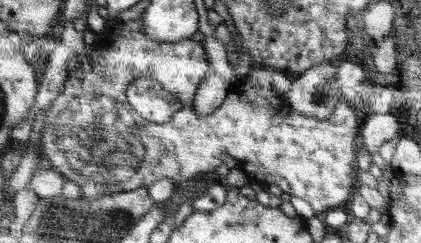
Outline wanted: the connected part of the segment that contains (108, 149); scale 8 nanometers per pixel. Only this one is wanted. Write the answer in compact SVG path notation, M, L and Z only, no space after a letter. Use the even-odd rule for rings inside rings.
M141 18L136 20L129 20L128 22L120 22L120 34L118 37L113 37L112 32L107 33L106 41L100 43L98 51L92 52L91 55L84 53L84 60L80 62L80 68L76 72L72 72L68 76L65 87L62 93L54 99L52 106L43 112L44 114L44 131L42 131L42 138L38 140L38 150L40 152L40 157L46 163L48 167L52 170L56 170L58 173L64 177L65 180L74 181L78 187L80 187L80 199L93 200L98 199L100 196L104 195L114 195L124 191L133 191L139 188L148 188L150 185L156 183L158 180L169 178L176 182L184 182L185 180L190 180L196 177L198 174L207 173L208 171L213 171L219 165L222 165L222 155L228 153L230 157L236 159L239 163L240 169L244 172L244 175L250 181L257 181L258 183L263 182L267 185L276 185L280 187L284 193L288 193L291 196L300 197L304 201L312 206L315 211L314 216L322 217L324 213L330 211L334 208L347 207L350 204L351 196L356 192L356 187L358 184L357 177L354 176L354 161L357 161L357 151L359 151L359 140L360 140L360 129L361 120L359 118L358 112L352 109L352 107L342 99L337 107L334 108L332 116L326 120L307 118L306 115L299 115L291 109L287 101L284 99L282 94L278 94L278 91L274 89L274 83L272 83L272 77L264 73L253 73L247 76L238 77L234 85L231 86L228 91L228 95L225 97L224 102L210 115L206 117L198 117L196 111L194 111L194 96L196 91L200 86L200 83L205 79L209 69L211 68L208 61L204 61L202 57L204 51L200 51L202 47L200 45L192 45L193 41L190 39L184 39L176 43L171 42L154 42L150 38L146 38L145 32L143 31L143 21ZM150 75L156 82L162 85L162 88L168 93L173 95L174 101L178 101L182 108L178 112L174 113L174 116L162 124L151 123L150 121L140 117L136 111L131 109L130 103L127 103L126 86L140 78L140 76Z

